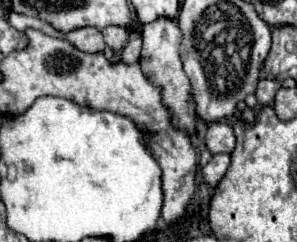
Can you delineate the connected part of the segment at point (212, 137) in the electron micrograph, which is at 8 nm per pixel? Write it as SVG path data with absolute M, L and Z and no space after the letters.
M214 122L208 126L206 132L206 148L212 154L230 154L234 150L234 130L230 124L224 122Z

